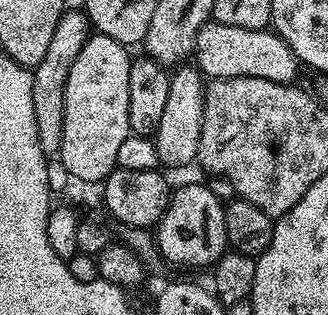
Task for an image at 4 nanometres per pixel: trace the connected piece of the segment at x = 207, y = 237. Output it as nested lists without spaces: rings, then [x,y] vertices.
[[[199,182],[199,184],[183,184],[179,189],[172,191],[170,193],[169,199],[167,201],[167,209],[165,214],[159,219],[157,225],[157,231],[154,233],[155,240],[159,243],[159,252],[168,260],[171,264],[180,264],[183,268],[207,268],[210,269],[212,266],[218,264],[219,260],[222,258],[224,252],[228,251],[229,245],[227,243],[227,235],[225,234],[225,214],[223,209],[225,207],[224,201],[221,201],[215,197],[213,190],[207,188],[206,183]]]

